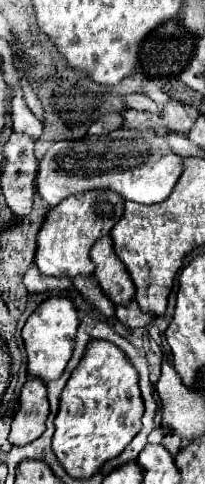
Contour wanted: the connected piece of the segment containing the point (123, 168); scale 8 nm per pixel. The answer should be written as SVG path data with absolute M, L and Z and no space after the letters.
M116 129L116 131L112 131L108 135L100 135L100 137L88 135L88 137L82 137L76 141L54 143L46 151L46 155L40 159L36 187L38 187L40 197L46 201L46 205L50 209L74 193L84 193L84 191L92 191L92 189L110 189L110 191L120 193L128 201L152 205L152 203L162 203L172 193L180 175L182 175L182 157L170 149L168 141L164 139L164 133L156 133L154 129L142 129L142 131Z

